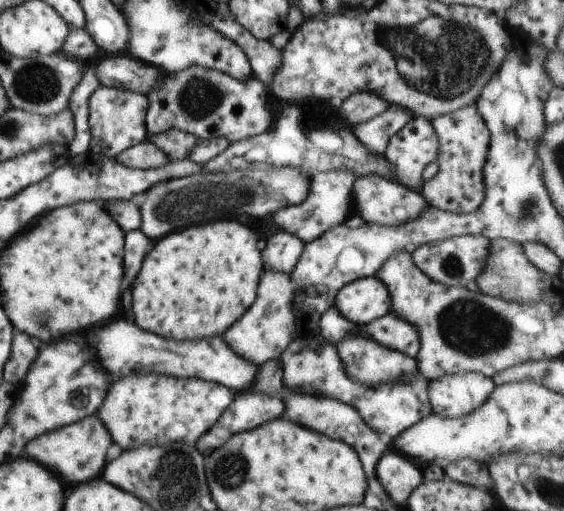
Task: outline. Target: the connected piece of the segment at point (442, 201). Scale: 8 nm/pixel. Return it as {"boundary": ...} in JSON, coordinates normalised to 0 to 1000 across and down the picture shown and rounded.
{"boundary":[[[839,204],[814,211],[800,223],[780,225],[778,231],[761,237],[768,243],[780,280],[775,311],[777,337],[768,350],[750,358],[746,370],[748,384],[764,405],[787,415],[830,419],[846,413],[860,386],[858,342],[855,339],[865,311],[865,292],[869,286],[867,250]]]}

